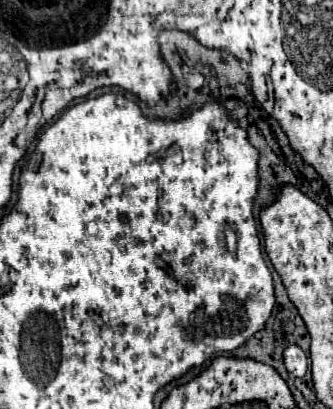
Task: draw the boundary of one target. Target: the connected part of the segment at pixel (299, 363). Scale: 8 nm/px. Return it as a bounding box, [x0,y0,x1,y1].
[284,344,308,378]

